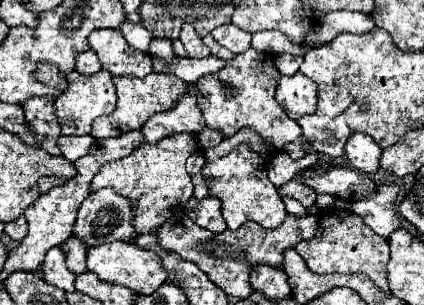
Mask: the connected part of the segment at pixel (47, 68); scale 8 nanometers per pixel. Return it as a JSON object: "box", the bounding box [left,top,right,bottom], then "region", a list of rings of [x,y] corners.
{"box":[36,63,68,91],"region":[[[40,63],[40,67],[36,69],[36,79],[38,81],[44,81],[44,85],[50,85],[50,87],[56,87],[60,91],[66,91],[68,83],[66,83],[66,77],[60,75],[58,67],[52,67],[48,63]]]}

